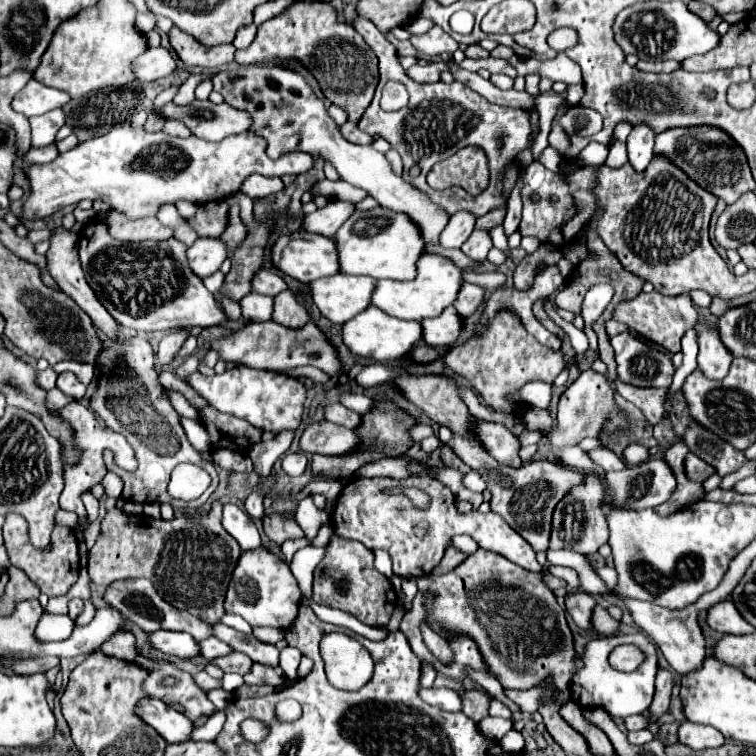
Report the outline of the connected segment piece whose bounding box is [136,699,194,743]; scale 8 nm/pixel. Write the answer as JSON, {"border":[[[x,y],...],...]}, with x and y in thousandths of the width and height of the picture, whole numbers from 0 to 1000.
{"border":[[[188,925],[183,930],[183,946],[204,962],[222,983],[241,983],[254,975],[254,954],[246,946],[225,938],[217,927]]]}

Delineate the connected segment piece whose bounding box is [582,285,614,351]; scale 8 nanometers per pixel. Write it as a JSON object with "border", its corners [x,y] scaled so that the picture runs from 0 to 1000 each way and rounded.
{"border":[[[783,377],[772,390],[770,422],[772,422],[772,440],[779,452],[779,462],[783,464],[791,463],[791,448],[783,435],[783,427],[796,417],[802,403],[810,398],[810,390],[812,390],[810,377]]]}

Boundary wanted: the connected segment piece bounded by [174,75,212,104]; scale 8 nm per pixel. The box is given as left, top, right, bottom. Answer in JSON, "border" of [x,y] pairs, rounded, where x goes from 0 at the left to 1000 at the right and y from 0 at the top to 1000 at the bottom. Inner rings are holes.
{"border":[[[251,99],[243,110],[241,110],[241,115],[238,115],[238,120],[233,123],[230,128],[230,136],[233,138],[250,138],[258,131],[258,118],[259,112],[265,110],[265,107],[270,107],[270,104],[278,104],[280,99]]]}

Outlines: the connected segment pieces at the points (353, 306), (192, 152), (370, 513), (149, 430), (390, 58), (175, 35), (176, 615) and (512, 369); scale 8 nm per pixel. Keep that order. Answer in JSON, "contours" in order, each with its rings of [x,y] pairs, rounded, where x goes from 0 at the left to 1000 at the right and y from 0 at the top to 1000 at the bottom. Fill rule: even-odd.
{"contours":[[[[444,361],[439,366],[418,369],[410,374],[410,382],[423,414],[439,427],[452,430],[489,403],[497,372],[492,366]]],[[[164,163],[148,168],[140,179],[101,192],[95,200],[82,202],[63,218],[45,218],[37,224],[42,253],[32,269],[32,284],[28,284],[21,308],[33,315],[34,292],[61,290],[108,263],[135,266],[148,279],[180,292],[206,287],[212,274],[220,269],[230,271],[233,266],[254,266],[259,271],[272,271],[278,266],[294,266],[312,255],[331,229],[373,234],[402,229],[410,221],[413,208],[407,202],[373,202],[370,210],[352,208],[352,187],[331,173],[278,189],[257,179],[238,184],[225,181],[217,173],[196,176],[190,168]]],[[[466,631],[455,642],[452,652],[447,655],[447,660],[442,665],[439,697],[442,697],[442,705],[452,713],[471,713],[492,729],[508,726],[519,737],[521,761],[529,761],[529,763],[558,763],[558,761],[571,758],[587,734],[587,724],[595,718],[595,713],[601,708],[608,708],[608,705],[624,708],[635,724],[656,729],[698,755],[712,755],[712,758],[720,755],[720,750],[712,747],[709,731],[704,729],[704,724],[690,710],[685,710],[685,705],[680,700],[675,700],[675,694],[669,694],[664,689],[664,684],[659,684],[651,676],[643,681],[635,676],[606,679],[603,660],[601,660],[598,649],[577,634],[563,634],[563,631],[545,631],[545,634],[542,631],[537,631],[537,634]],[[516,644],[561,647],[571,657],[571,665],[563,676],[553,676],[553,673],[548,673],[545,663],[537,655],[508,652],[508,647],[516,647]]],[[[130,433],[124,435],[130,446],[135,446],[135,456],[140,456],[140,462],[135,464],[135,472],[130,472],[127,478],[127,483],[132,485],[132,496],[130,496],[130,512],[119,528],[119,541],[130,549],[130,554],[140,560],[143,567],[161,573],[169,581],[183,607],[183,623],[167,626],[151,612],[146,597],[138,599],[140,620],[164,636],[161,657],[167,663],[180,663],[180,665],[225,665],[228,671],[251,671],[251,665],[225,657],[220,644],[225,636],[225,626],[235,612],[257,612],[272,620],[280,631],[278,644],[259,663],[259,671],[270,668],[270,663],[280,655],[280,649],[288,642],[288,626],[283,612],[267,607],[251,589],[246,573],[241,573],[238,549],[230,544],[214,507],[209,504],[201,456],[190,446],[175,446],[169,451],[156,446],[156,451],[146,451],[146,446],[140,446],[140,440],[135,440]]],[[[468,22],[466,36],[487,54],[487,60],[492,62],[492,67],[497,70],[497,75],[503,81],[503,110],[500,110],[500,118],[497,118],[497,126],[495,126],[489,142],[484,144],[479,157],[474,160],[474,168],[489,179],[503,179],[505,184],[511,184],[532,205],[534,237],[545,245],[561,242],[561,245],[550,245],[550,247],[556,253],[561,253],[563,258],[569,258],[569,263],[579,266],[582,274],[587,271],[587,276],[595,284],[608,276],[619,276],[630,287],[635,287],[635,284],[646,282],[648,276],[669,274],[669,261],[664,261],[667,226],[669,226],[669,218],[680,210],[680,205],[688,202],[698,192],[698,179],[701,179],[698,155],[701,155],[701,149],[693,144],[677,144],[677,142],[661,142],[661,139],[646,136],[640,128],[635,128],[630,120],[624,120],[619,112],[611,112],[608,107],[550,110],[537,99],[526,75],[521,73],[524,62],[495,36],[492,28],[479,25],[479,22]],[[513,107],[532,107],[542,123],[542,136],[521,149],[511,149],[503,144],[503,120]],[[616,192],[635,192],[643,200],[648,226],[651,226],[646,250],[630,261],[619,258],[616,253],[595,253],[595,250],[571,253],[563,242],[563,229],[569,226],[569,221],[574,216],[585,213],[585,208],[601,205],[606,197],[611,197]],[[550,216],[556,218],[556,231],[548,237],[540,231],[540,224],[548,221]]],[[[228,38],[222,44],[225,49],[225,60],[230,62],[230,67],[235,70],[235,75],[246,83],[246,86],[262,86],[262,89],[272,89],[272,91],[291,91],[302,83],[310,81],[310,60],[288,60],[288,62],[272,62],[267,57],[262,57],[257,49],[241,44],[238,38]]],[[[164,766],[164,769],[151,769],[140,784],[138,784],[140,795],[148,795],[148,800],[167,816],[172,819],[177,827],[183,827],[190,835],[209,835],[209,832],[222,832],[222,835],[246,835],[251,837],[259,848],[275,845],[280,843],[280,827],[257,816],[254,811],[246,811],[243,806],[235,806],[230,800],[225,800],[222,795],[217,795],[209,782],[204,779],[204,774],[196,766]]],[[[675,411],[656,414],[643,440],[624,443],[614,454],[595,459],[590,467],[579,467],[574,459],[553,454],[545,464],[545,475],[553,480],[571,480],[581,475],[601,493],[611,493],[606,496],[622,504],[622,509],[632,517],[632,522],[640,528],[646,538],[651,538],[653,544],[667,544],[667,546],[680,546],[680,533],[675,530],[675,522],[683,522],[690,509],[701,504],[730,507],[749,483],[743,462],[733,464],[714,456],[693,435],[690,425],[685,425],[685,417]]]]}

